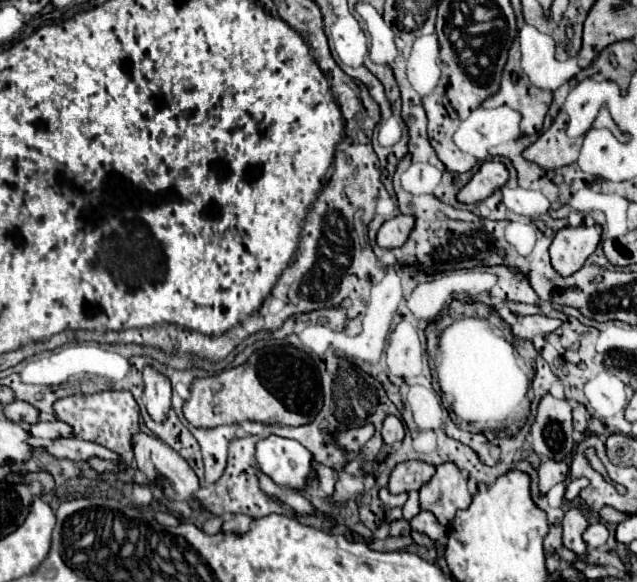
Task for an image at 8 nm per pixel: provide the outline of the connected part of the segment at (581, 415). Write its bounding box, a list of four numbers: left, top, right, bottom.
[573,405,591,433]

